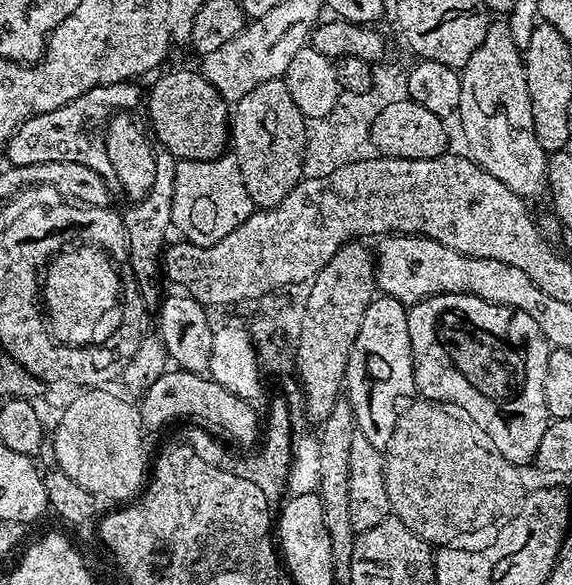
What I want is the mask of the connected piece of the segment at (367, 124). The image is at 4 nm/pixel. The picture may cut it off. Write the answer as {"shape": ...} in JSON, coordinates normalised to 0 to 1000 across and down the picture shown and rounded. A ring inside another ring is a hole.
{"shape":[[[617,157],[596,159],[584,188],[566,200],[556,215],[580,238],[579,248],[570,246],[563,236],[552,236],[549,229],[540,231],[537,263],[531,267],[530,303],[568,303],[570,297],[580,297],[584,291],[596,289],[598,284],[615,277],[640,275],[654,267],[657,258],[650,236],[650,215],[657,195],[657,181],[647,176],[643,164],[622,162]]]}

